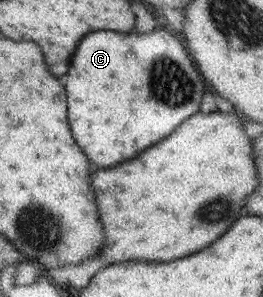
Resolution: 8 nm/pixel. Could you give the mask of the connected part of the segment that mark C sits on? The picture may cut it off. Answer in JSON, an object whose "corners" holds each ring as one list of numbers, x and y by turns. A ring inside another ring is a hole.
{"corners":[[107,30,91,32,91,34,87,34,81,40,81,46,77,46,77,52,75,52,75,58,71,60,71,66,73,66,73,70,67,72,67,80,65,80,67,104,69,104,69,126,71,126,73,138,83,148,83,152,89,156,89,160,95,162,95,164,99,164,99,166,103,166,103,168,111,168,111,166,117,166,121,162,127,162,127,160,135,158,141,150,145,150,145,148,157,144,159,140,167,138,183,120,187,120,195,112,199,112,201,96,205,92,205,80,199,74,199,70,193,66,193,60,187,54,185,46,181,44,181,40,175,34,171,34,167,30,155,30,151,34,121,34,121,32,107,32]]}

